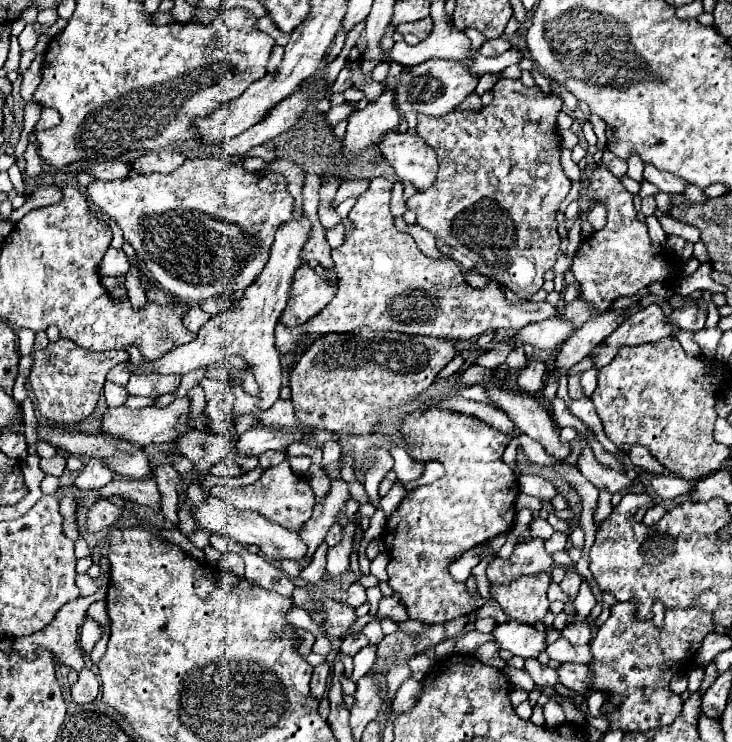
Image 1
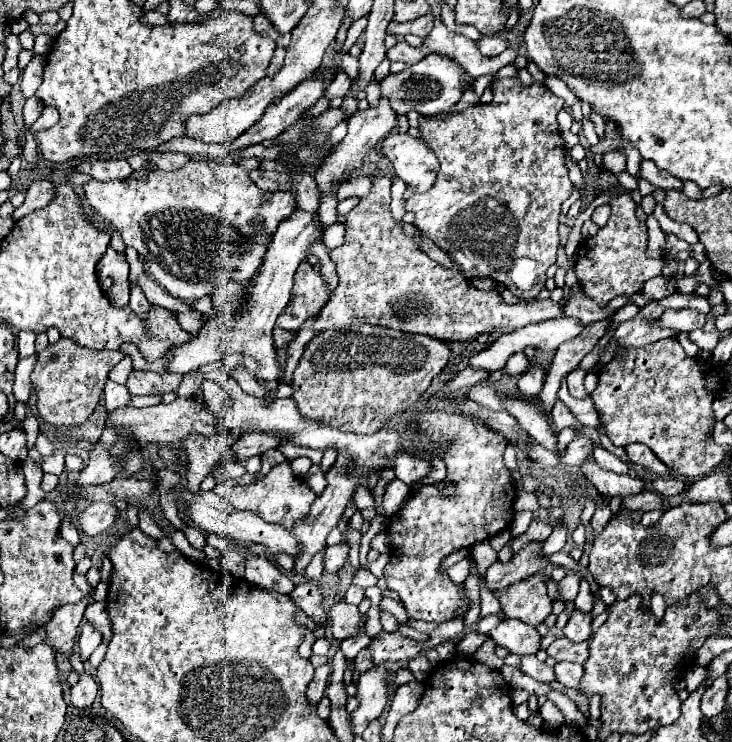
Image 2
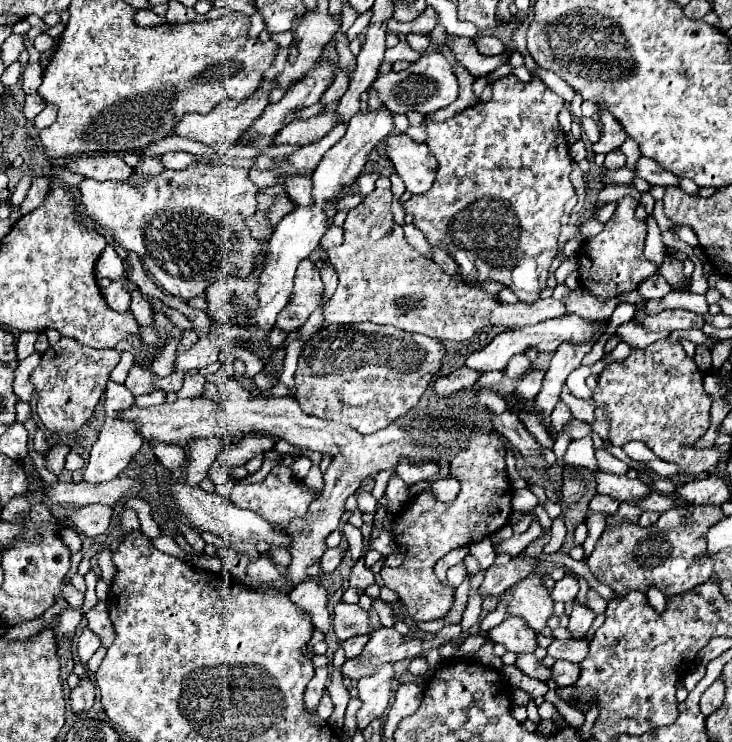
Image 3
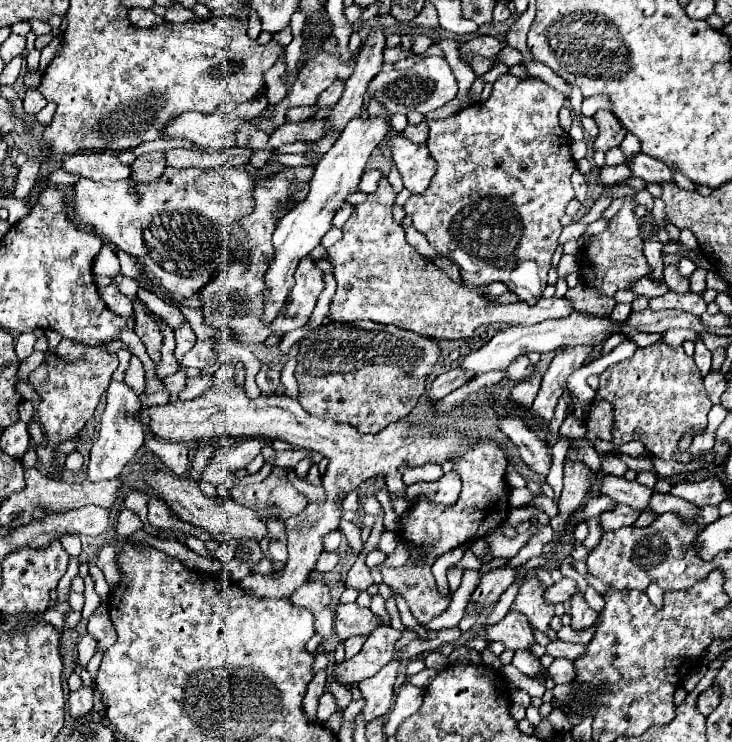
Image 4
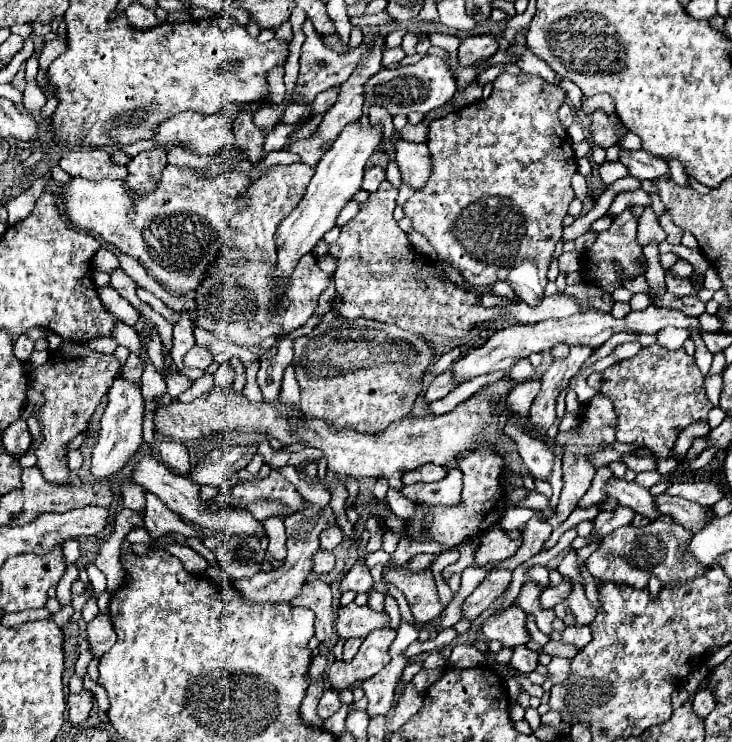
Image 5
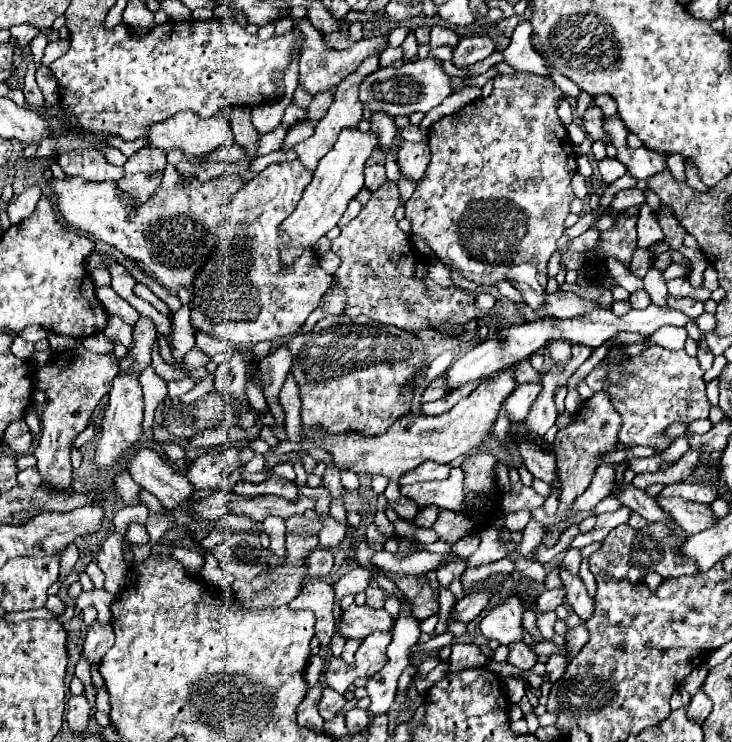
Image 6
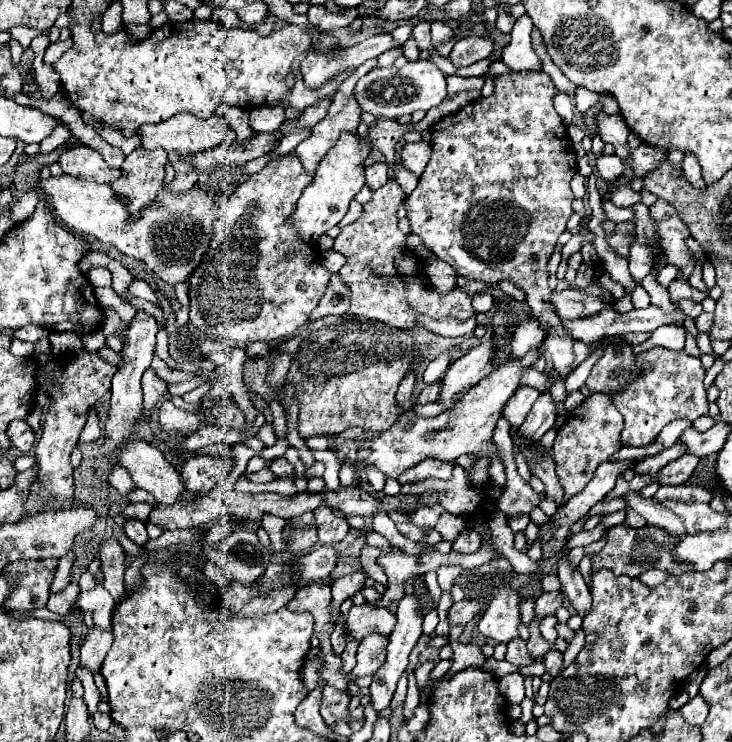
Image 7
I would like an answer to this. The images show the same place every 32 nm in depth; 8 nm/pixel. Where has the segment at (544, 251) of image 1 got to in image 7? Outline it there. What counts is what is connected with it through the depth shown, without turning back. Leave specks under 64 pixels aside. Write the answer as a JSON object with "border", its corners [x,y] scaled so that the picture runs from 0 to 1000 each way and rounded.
{"border":[[[732,94],[697,97],[697,100],[689,100],[689,102],[680,102],[675,111],[678,111],[678,119],[675,119],[672,129],[667,129],[667,132],[656,129],[656,132],[639,137],[626,151],[607,156],[604,162],[598,162],[590,170],[590,189],[587,189],[590,213],[587,213],[579,235],[574,237],[571,251],[566,253],[566,259],[552,272],[555,291],[563,299],[563,313],[571,315],[579,323],[579,329],[601,350],[612,353],[628,372],[637,372],[639,377],[658,377],[658,380],[667,380],[667,383],[678,383],[689,375],[699,375],[699,380],[719,394],[719,407],[727,415],[727,429],[735,431],[735,437],[743,437],[743,442],[749,442],[749,439],[754,442],[754,437],[765,437],[765,429],[760,426],[760,420],[754,420],[754,415],[749,415],[749,404],[751,404],[754,391],[749,388],[746,356],[749,356],[751,342],[757,340],[762,318],[773,310],[776,294],[784,288],[784,283],[781,283],[784,261],[779,256],[779,243],[790,229],[787,208],[784,208],[784,199],[781,199],[781,189],[773,178],[773,170],[768,167],[768,159],[760,154],[760,148],[754,143],[754,129],[760,127],[760,116],[757,116],[757,111],[751,108],[751,102],[746,97],[732,97]]]}

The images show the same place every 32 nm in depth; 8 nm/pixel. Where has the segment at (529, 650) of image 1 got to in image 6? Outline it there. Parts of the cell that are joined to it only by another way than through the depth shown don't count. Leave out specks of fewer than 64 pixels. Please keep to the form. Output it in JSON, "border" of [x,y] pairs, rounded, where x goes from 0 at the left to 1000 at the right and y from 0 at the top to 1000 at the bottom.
{"border":[[[694,801],[669,819],[658,833],[656,849],[664,860],[675,860],[683,868],[699,868],[713,863],[713,814],[710,803]]]}

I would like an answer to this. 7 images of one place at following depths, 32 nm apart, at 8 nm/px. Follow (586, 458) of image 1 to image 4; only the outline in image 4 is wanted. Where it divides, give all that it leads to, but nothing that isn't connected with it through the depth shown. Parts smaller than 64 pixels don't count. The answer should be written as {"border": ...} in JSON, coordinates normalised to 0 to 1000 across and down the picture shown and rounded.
{"border":[[[828,642],[820,658],[828,668],[833,668],[839,677],[844,679],[855,679],[869,685],[872,690],[888,690],[885,679],[891,671],[891,660],[872,652],[869,647],[858,650],[855,644],[844,644],[844,642]]]}

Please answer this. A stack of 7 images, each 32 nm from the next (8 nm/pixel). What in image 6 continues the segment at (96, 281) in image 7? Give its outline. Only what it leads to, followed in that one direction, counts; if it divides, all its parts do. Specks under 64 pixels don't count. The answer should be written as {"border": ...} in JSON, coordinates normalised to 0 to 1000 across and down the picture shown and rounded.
{"border":[[[131,361],[123,367],[123,375],[128,380],[128,385],[150,385],[150,367],[145,361]]]}

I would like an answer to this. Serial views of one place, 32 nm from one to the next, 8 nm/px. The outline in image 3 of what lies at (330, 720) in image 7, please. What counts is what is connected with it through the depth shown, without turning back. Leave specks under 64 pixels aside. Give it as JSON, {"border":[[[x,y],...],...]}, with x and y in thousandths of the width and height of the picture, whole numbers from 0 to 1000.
{"border":[[[445,933],[441,935],[437,947],[434,949],[432,962],[437,970],[448,970],[448,968],[454,965],[454,960],[456,960],[456,949],[454,949],[451,935]]]}

